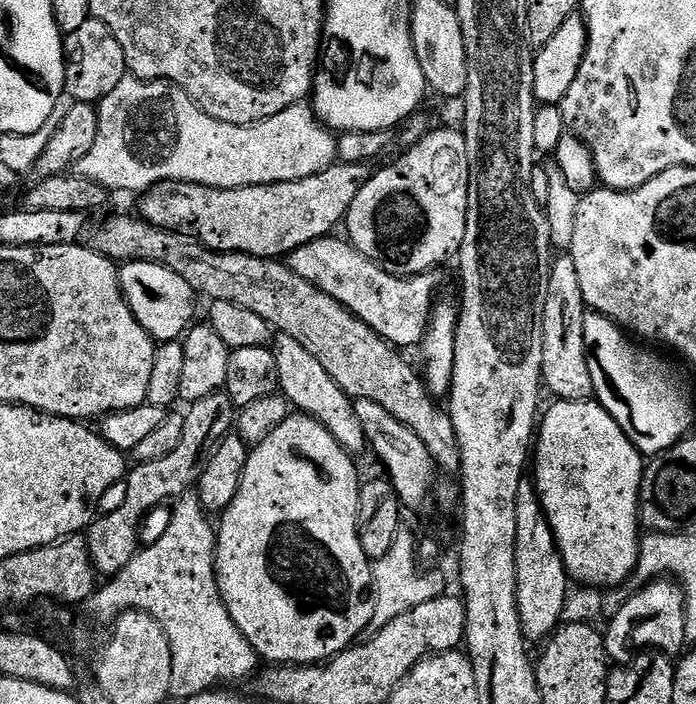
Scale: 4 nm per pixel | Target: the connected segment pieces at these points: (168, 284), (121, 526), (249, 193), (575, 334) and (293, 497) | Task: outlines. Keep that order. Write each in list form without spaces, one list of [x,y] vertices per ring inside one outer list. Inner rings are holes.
[[[134,262],[119,269],[120,293],[130,306],[134,318],[157,342],[176,342],[183,337],[193,323],[192,300],[194,293],[186,286],[186,278],[178,278],[174,270],[150,262]]]
[[[225,391],[210,394],[210,398],[202,398],[198,402],[187,405],[184,412],[184,433],[182,442],[166,458],[158,458],[154,462],[136,464],[127,473],[123,481],[124,501],[113,512],[97,515],[86,529],[88,549],[92,555],[92,565],[101,577],[117,576],[136,556],[141,547],[140,523],[147,518],[148,512],[155,510],[159,504],[168,499],[179,498],[191,493],[200,483],[202,470],[206,470],[206,462],[218,450],[224,436],[233,431],[238,409]]]
[[[337,162],[310,178],[245,188],[155,184],[139,197],[138,212],[146,222],[187,236],[215,252],[241,252],[263,260],[280,260],[310,242],[333,235],[369,175],[369,165]]]
[[[571,254],[557,255],[548,269],[542,318],[542,384],[547,391],[549,388],[553,392],[556,400],[590,400],[595,397],[590,366],[586,366],[585,315],[586,305],[578,286],[574,258]]]
[[[289,414],[260,444],[249,451],[246,470],[242,474],[242,482],[238,486],[238,494],[234,494],[234,502],[219,517],[216,534],[216,581],[220,587],[220,597],[224,599],[230,618],[242,630],[248,645],[256,652],[261,661],[272,666],[290,664],[323,664],[324,661],[345,652],[363,637],[366,626],[370,626],[370,618],[374,618],[374,585],[372,582],[372,564],[366,550],[362,550],[362,542],[358,534],[358,498],[362,476],[356,473],[357,461],[340,443],[319,424],[313,416]]]

